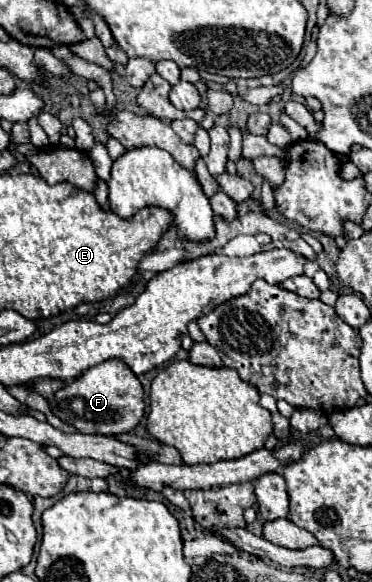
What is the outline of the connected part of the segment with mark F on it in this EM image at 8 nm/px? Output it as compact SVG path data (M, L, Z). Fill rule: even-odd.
M103 361L85 371L77 381L61 387L49 401L49 409L61 421L77 427L79 433L117 435L137 427L143 417L143 387L123 361Z

